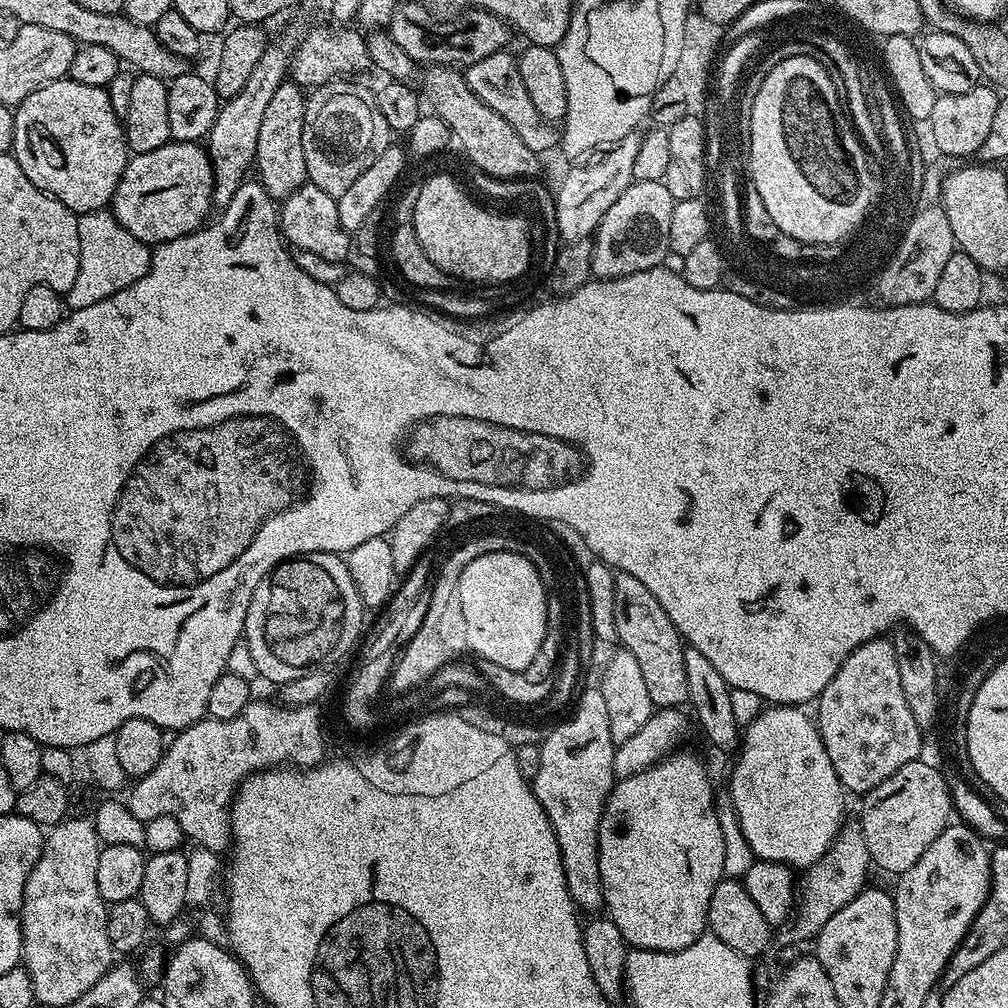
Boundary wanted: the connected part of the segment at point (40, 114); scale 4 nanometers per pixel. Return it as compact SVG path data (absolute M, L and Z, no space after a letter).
M71 78L55 80L34 90L14 111L11 155L22 166L22 174L72 212L107 209L130 159L121 117L110 106L107 91Z

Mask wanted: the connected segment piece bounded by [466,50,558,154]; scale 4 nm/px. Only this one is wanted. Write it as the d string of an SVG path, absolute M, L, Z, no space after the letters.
M501 50L482 58L482 62L467 65L468 85L470 90L474 90L474 94L478 94L478 98L482 98L482 102L486 102L486 106L490 106L490 110L494 110L494 114L502 114L502 118L506 118L506 122L514 126L514 134L518 134L518 138L522 138L522 142L526 142L532 152L544 154L547 148L557 147L557 129L555 132L552 129L555 127L544 120L534 107L534 102L530 102L530 94L526 94L517 57L510 53L511 51Z

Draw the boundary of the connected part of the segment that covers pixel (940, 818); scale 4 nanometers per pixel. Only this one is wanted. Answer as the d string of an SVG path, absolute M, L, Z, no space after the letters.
M911 760L906 766L898 766L890 778L863 793L864 809L858 825L869 848L871 863L884 872L899 874L910 870L910 866L926 854L926 846L930 846L953 819L954 805L945 773L926 760Z

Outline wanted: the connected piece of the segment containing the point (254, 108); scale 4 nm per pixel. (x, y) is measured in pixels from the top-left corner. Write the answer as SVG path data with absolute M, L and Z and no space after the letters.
M280 40L277 44L264 44L262 58L250 70L250 78L246 78L246 86L234 94L234 98L223 101L220 113L214 118L214 126L206 137L206 151L212 161L212 202L222 210L234 198L240 185L245 183L244 176L253 167L258 146L258 130L262 126L262 118L266 114L266 106L270 98L274 98L274 90L286 83L292 67L294 44L288 40Z

